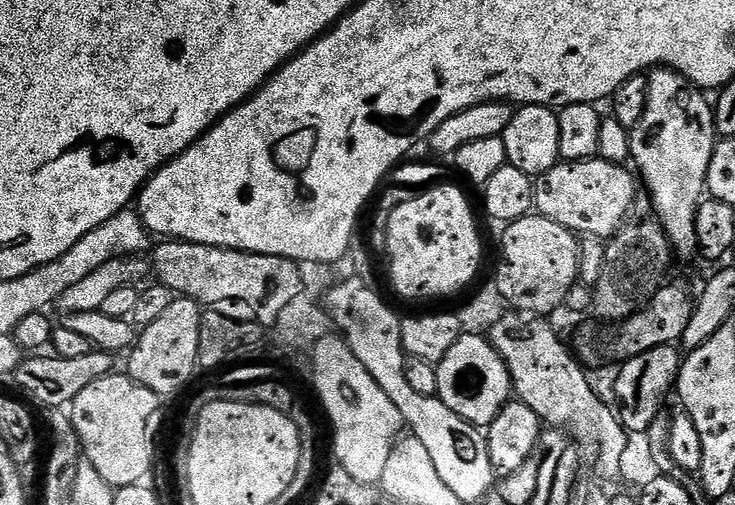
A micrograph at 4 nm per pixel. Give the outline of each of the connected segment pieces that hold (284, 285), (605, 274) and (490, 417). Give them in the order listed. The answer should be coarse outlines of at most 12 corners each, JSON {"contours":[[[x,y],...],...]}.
{"contours":[[[155,245],[150,268],[177,297],[237,300],[275,325],[305,287],[295,260]],[[655,215],[604,245],[592,312],[623,322],[669,279],[672,243]],[[465,334],[436,365],[436,395],[484,430],[514,396],[491,339]]]}

